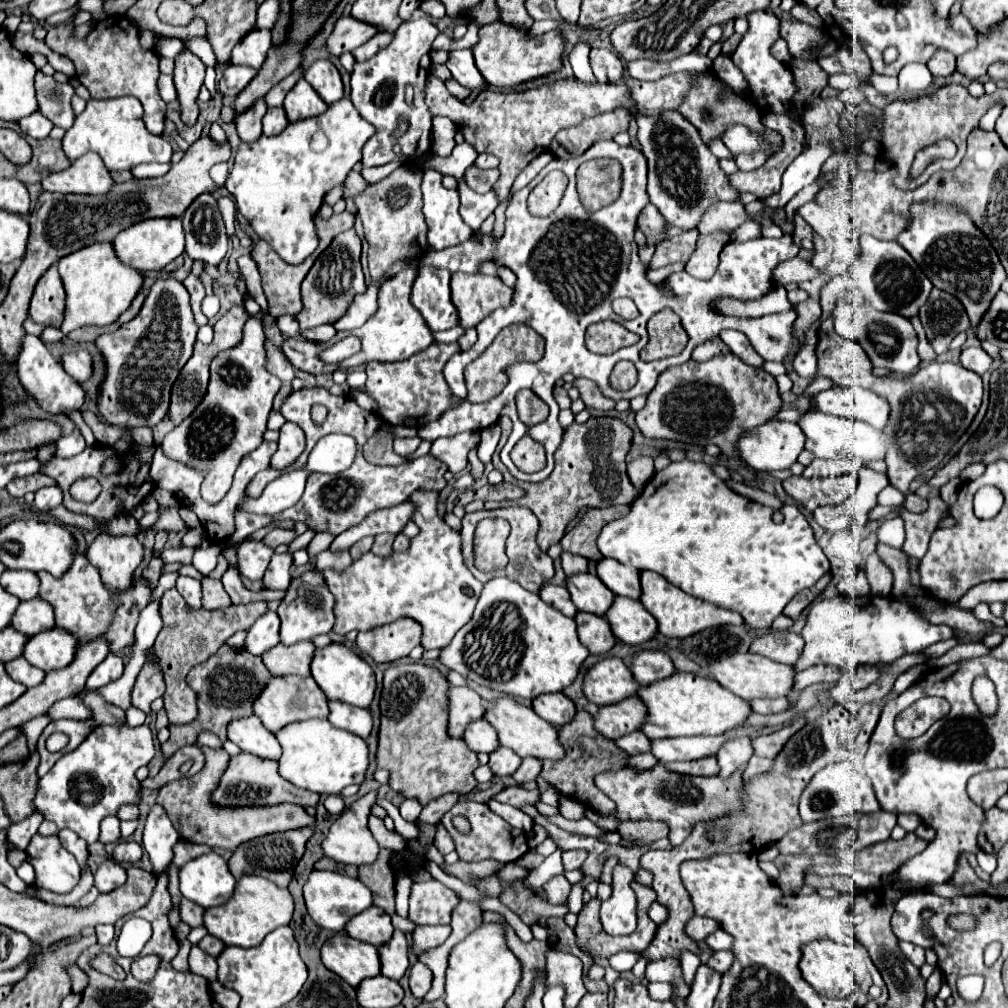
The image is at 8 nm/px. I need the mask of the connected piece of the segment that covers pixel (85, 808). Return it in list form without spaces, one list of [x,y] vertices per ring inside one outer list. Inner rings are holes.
[[[98,726],[74,752],[64,754],[54,768],[40,778],[40,790],[34,800],[36,810],[40,810],[46,820],[56,822],[58,828],[70,828],[82,840],[94,844],[104,816],[114,816],[124,804],[140,804],[142,786],[134,772],[152,758],[154,744],[148,726]]]

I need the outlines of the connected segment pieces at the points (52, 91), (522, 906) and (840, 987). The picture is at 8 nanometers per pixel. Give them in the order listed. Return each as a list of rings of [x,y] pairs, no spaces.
[[[36,72],[34,78],[38,110],[54,124],[68,130],[74,122],[74,112],[70,108],[70,98],[74,88],[70,84],[58,84],[52,76]]]
[[[516,880],[512,882],[512,888],[504,890],[500,894],[500,900],[514,912],[520,916],[520,920],[528,926],[536,924],[538,918],[542,916],[558,916],[558,918],[564,918],[568,914],[568,908],[566,906],[552,906],[550,910],[550,904],[540,900],[540,896],[532,894],[530,890],[526,890],[522,886],[522,880]]]
[[[814,940],[802,946],[802,958],[800,958],[800,972],[804,976],[804,980],[822,996],[828,998],[846,998],[852,990],[856,982],[862,982],[864,974],[866,974],[866,966],[864,966],[864,956],[866,950],[856,944],[856,946],[846,946],[846,944],[838,944],[834,940]]]

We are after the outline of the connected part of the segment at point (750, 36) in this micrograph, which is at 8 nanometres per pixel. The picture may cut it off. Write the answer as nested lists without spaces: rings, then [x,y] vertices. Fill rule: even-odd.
[[[756,10],[750,12],[748,16],[748,34],[742,38],[742,42],[738,44],[738,48],[732,54],[732,62],[736,62],[738,68],[742,68],[748,84],[750,84],[750,92],[752,92],[752,100],[760,106],[760,110],[764,112],[788,112],[792,118],[800,120],[800,124],[804,124],[802,120],[802,108],[796,108],[792,104],[792,96],[794,96],[794,78],[792,72],[786,64],[778,62],[772,54],[770,54],[770,46],[778,40],[778,24],[780,20],[774,14],[768,14],[766,10]]]

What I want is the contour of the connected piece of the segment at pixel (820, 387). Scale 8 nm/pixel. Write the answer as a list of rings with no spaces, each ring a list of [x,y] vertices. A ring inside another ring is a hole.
[[[817,377],[808,384],[808,388],[804,390],[804,396],[812,396],[812,394],[818,394],[818,392],[827,390],[832,387],[832,381],[829,378]]]

